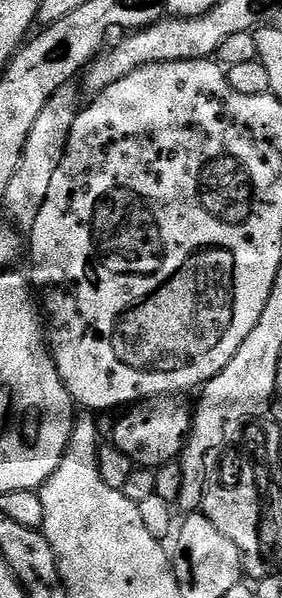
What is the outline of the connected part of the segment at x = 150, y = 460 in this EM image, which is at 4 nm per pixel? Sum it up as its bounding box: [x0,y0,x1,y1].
[112,397,193,468]

